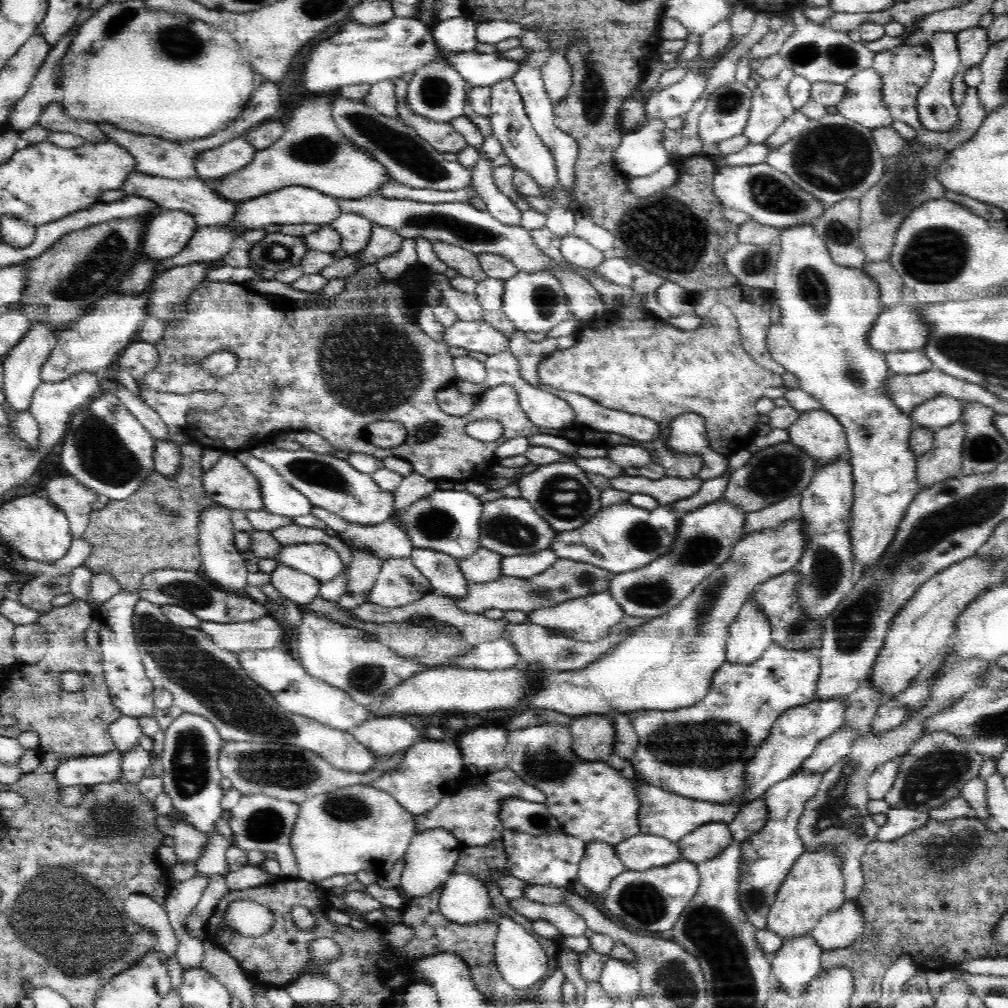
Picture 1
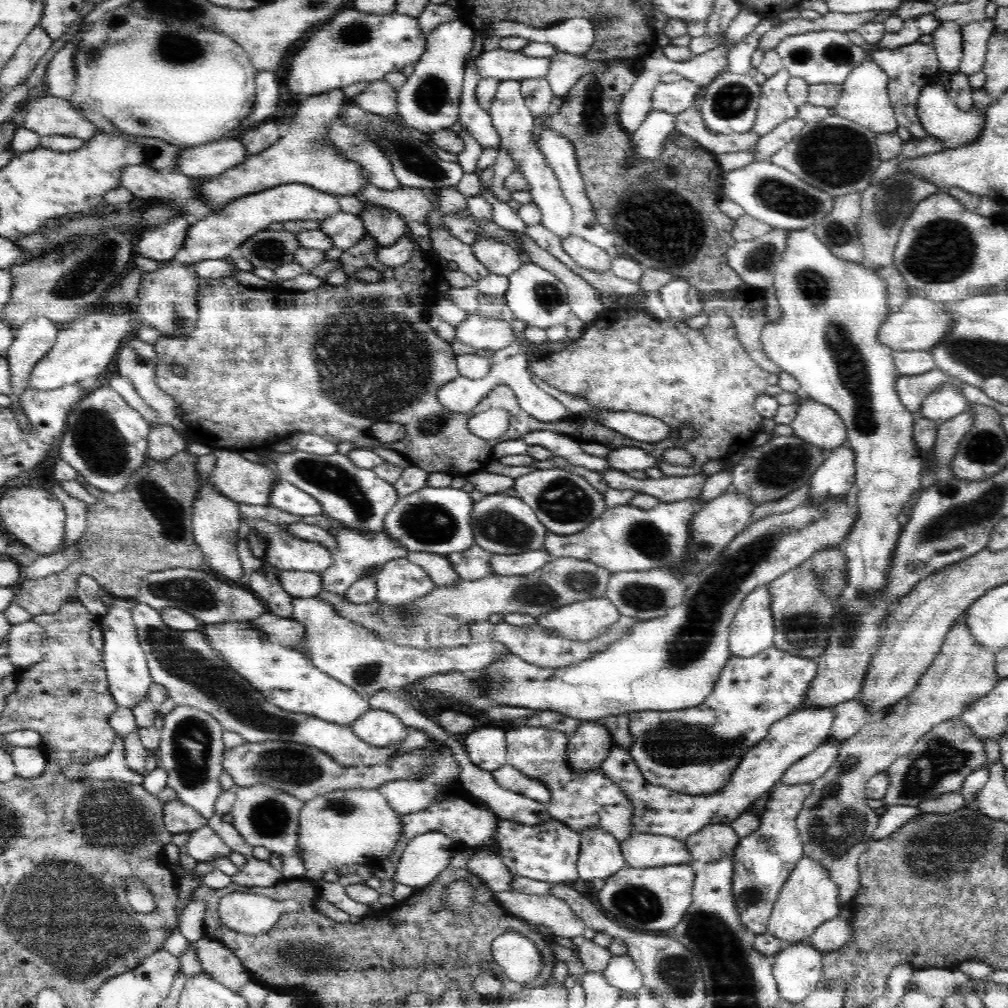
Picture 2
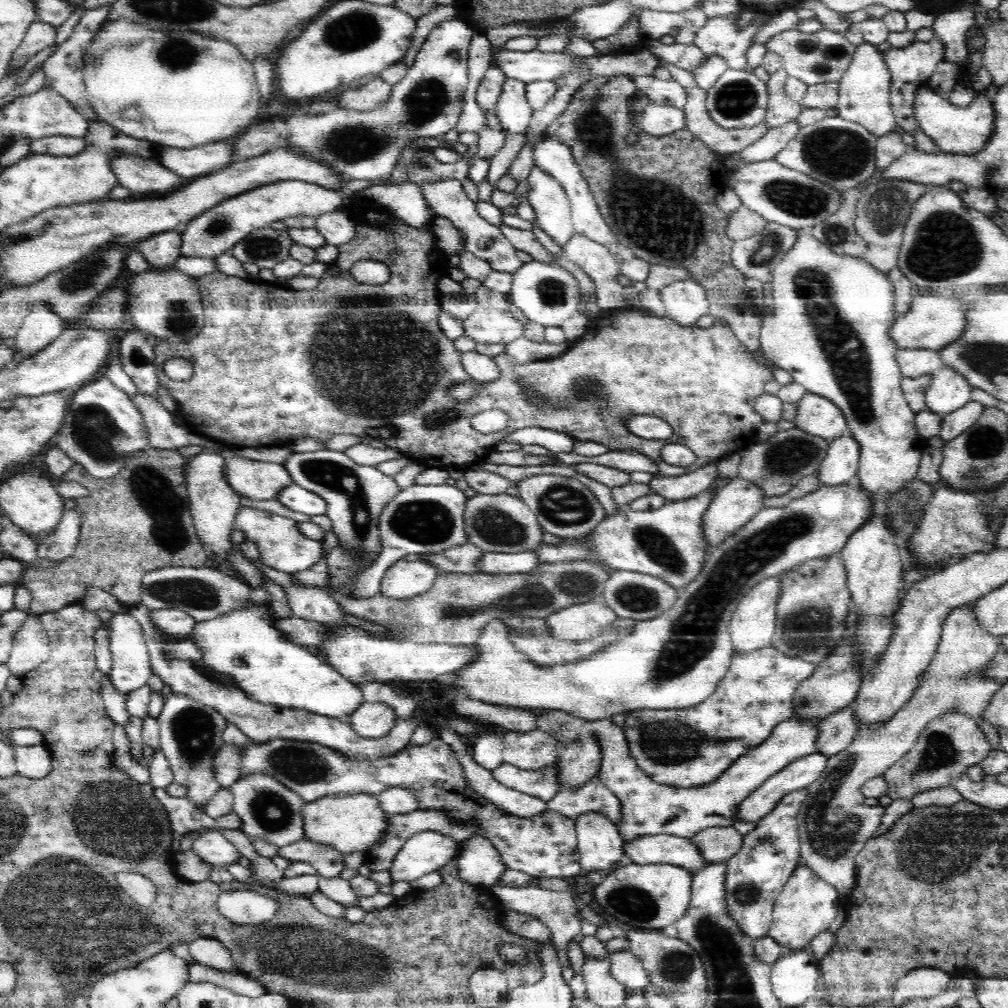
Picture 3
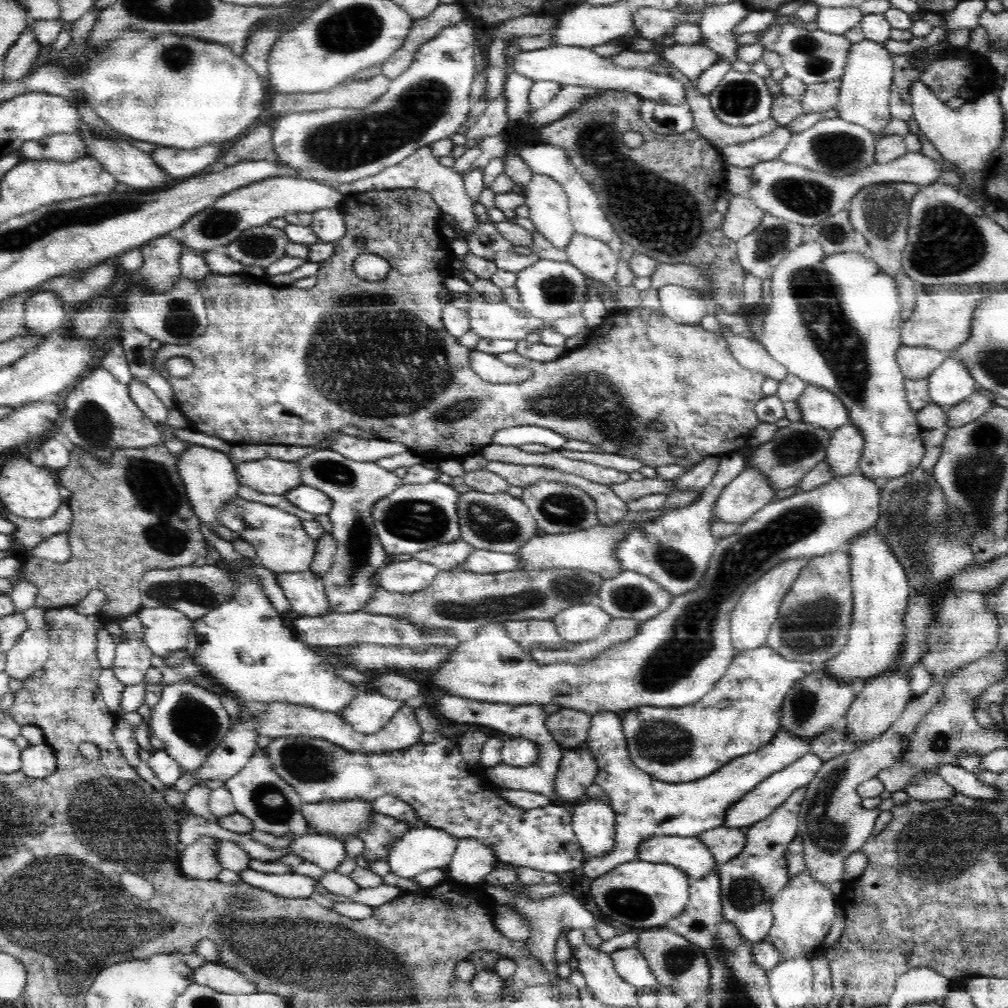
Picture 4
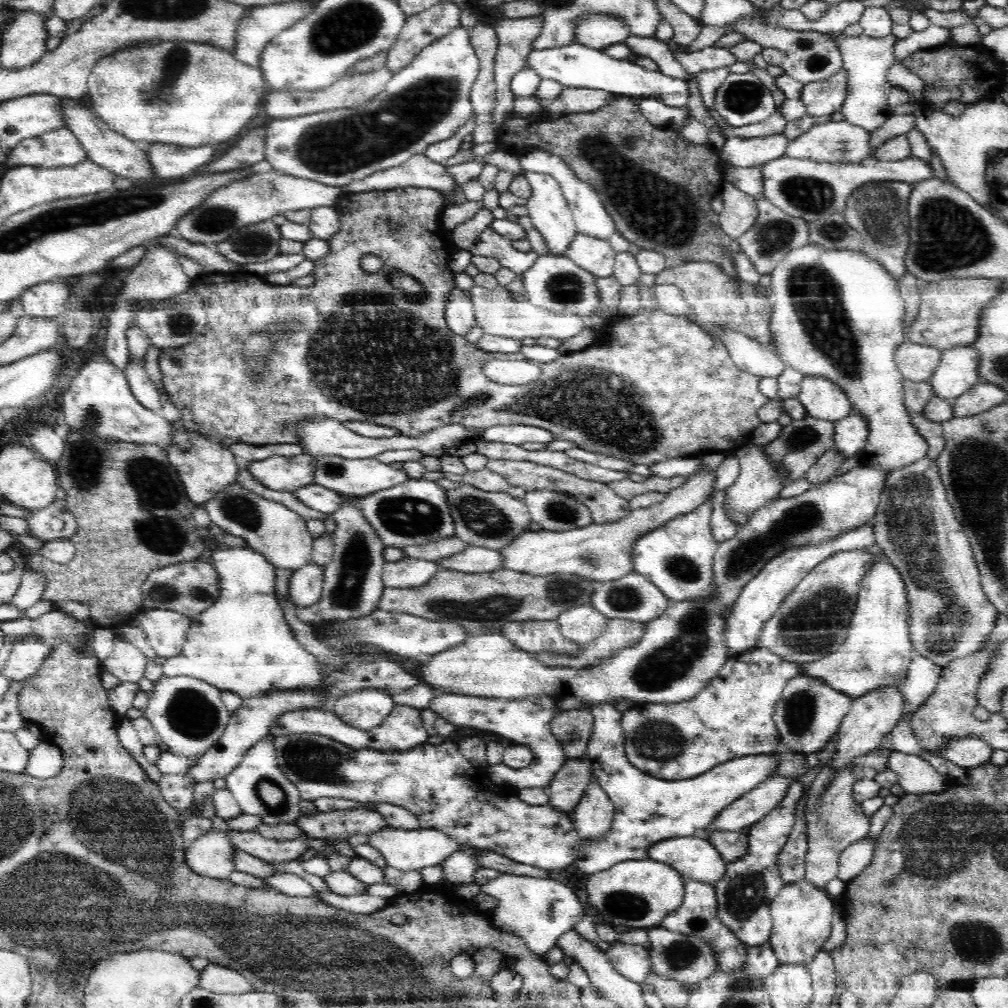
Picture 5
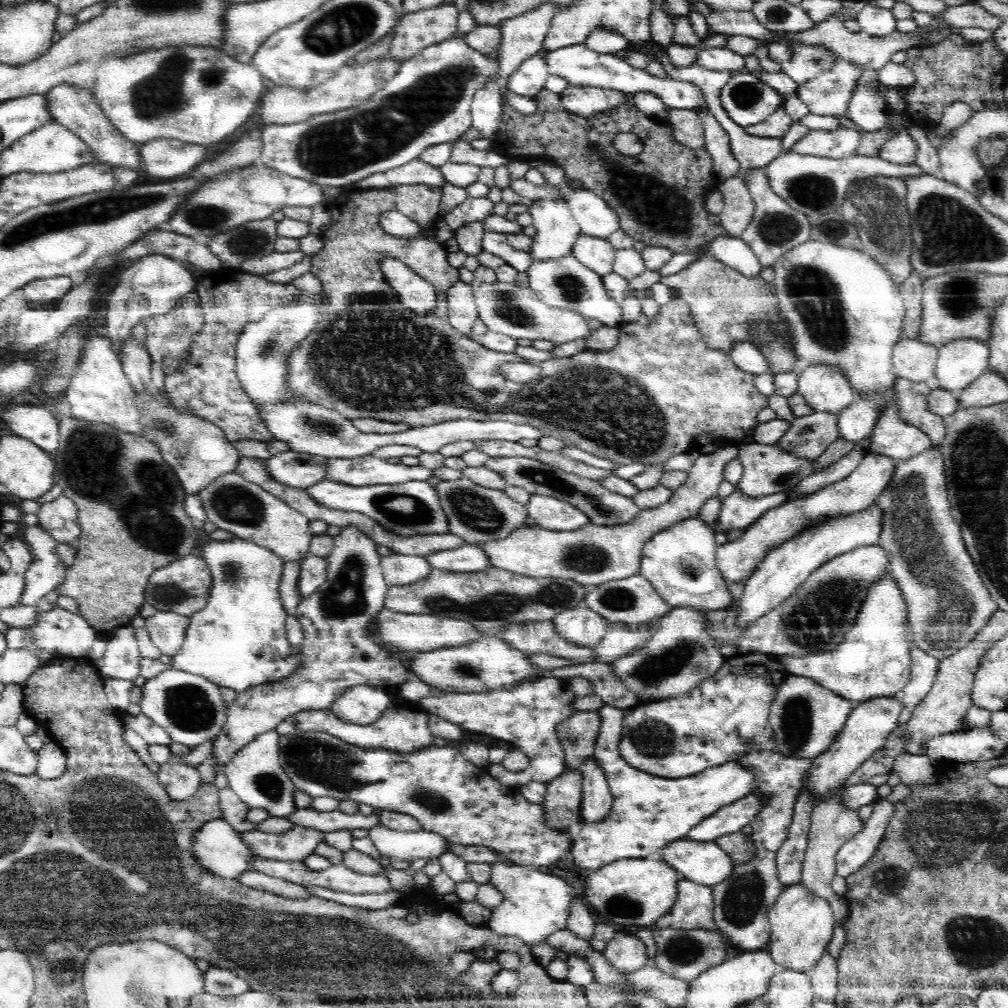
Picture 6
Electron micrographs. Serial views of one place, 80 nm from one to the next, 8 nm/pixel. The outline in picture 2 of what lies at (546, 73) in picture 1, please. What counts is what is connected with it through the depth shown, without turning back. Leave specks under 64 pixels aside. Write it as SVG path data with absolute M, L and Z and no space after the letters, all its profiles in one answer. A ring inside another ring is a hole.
M556 52L550 59L545 79L548 81L554 96L563 96L574 86L580 75L603 71L605 62L590 62L584 60L581 55Z

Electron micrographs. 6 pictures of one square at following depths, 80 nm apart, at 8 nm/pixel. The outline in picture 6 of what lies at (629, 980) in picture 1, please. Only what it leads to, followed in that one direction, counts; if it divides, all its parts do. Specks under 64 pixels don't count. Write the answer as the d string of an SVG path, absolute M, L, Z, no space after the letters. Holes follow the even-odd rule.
M616 934L607 941L603 954L621 972L636 972L649 961L647 947L631 934Z

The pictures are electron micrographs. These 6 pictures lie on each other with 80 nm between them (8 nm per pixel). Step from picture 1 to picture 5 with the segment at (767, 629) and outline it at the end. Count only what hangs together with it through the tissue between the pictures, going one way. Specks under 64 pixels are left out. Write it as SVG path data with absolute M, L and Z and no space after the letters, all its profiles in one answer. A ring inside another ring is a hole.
M873 525L852 528L844 534L838 534L832 540L826 540L822 544L810 544L800 548L790 548L780 556L774 556L765 564L764 568L756 574L756 578L748 581L742 588L738 600L736 600L729 617L727 618L727 648L730 654L744 653L757 648L756 644L760 639L760 630L764 624L774 616L774 612L780 608L784 599L794 590L794 587L814 568L819 562L827 559L837 552L850 549L868 549L876 544Z

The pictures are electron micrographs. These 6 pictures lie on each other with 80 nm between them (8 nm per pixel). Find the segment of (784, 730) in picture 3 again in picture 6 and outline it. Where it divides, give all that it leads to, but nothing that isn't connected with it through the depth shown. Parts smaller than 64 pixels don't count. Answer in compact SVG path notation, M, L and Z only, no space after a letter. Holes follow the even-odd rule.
M605 704L603 708L597 711L602 719L600 724L600 732L596 737L594 748L592 751L593 760L601 768L601 771L608 781L608 789L613 797L613 804L610 814L606 816L606 820L598 822L598 824L581 824L576 829L571 830L570 839L572 839L572 856L574 856L574 864L585 868L587 872L593 872L622 859L639 859L644 857L654 857L659 850L672 841L682 839L686 836L686 832L690 828L694 828L700 821L706 820L712 813L718 812L720 808L727 804L732 804L744 796L753 792L756 783L754 771L746 765L742 765L740 761L732 761L715 767L707 768L693 776L683 778L663 778L653 776L640 769L634 768L626 763L620 755L620 740L622 738L623 721L626 714L625 710L614 708Z

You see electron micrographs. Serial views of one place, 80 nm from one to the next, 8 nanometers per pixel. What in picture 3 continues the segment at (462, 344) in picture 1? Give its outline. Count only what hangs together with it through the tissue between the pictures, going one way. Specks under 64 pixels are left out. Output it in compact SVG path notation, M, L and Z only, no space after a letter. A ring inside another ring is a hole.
M476 308L468 318L463 320L463 334L474 342L486 344L508 344L523 336L524 325L510 313L500 310Z

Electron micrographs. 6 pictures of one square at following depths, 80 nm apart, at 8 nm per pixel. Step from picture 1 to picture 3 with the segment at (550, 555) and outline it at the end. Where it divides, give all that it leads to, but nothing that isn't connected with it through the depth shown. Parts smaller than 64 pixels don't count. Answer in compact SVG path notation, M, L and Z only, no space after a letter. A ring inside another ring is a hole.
M534 551L483 552L478 562L478 572L518 575L531 571L538 565L538 555Z

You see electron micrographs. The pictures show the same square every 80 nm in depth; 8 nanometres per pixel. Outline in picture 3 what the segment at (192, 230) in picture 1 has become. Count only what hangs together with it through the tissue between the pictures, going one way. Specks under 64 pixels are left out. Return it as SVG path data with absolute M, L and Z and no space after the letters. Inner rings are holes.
M172 230L142 240L133 249L142 252L151 266L149 270L163 271L173 267L175 260L181 256L182 244L183 239L180 234Z

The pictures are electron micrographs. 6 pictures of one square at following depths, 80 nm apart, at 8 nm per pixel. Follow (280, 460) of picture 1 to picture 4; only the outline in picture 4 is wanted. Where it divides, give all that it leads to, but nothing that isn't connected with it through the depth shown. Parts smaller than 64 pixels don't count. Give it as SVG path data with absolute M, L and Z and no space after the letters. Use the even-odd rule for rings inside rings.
M314 449L295 463L300 471L301 484L321 490L333 502L328 516L333 524L331 535L336 539L337 551L330 570L322 578L330 601L328 609L330 613L361 611L378 589L373 584L375 572L382 569L382 565L386 566L387 554L377 535L372 510L378 500L402 485L402 479L394 471L382 468L375 462L358 462L334 450Z

